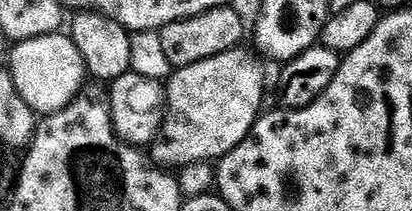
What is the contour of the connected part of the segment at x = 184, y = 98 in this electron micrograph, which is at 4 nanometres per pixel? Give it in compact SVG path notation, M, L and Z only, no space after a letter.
M238 46L223 54L203 58L203 62L178 68L169 76L165 84L165 123L161 126L159 142L151 148L152 159L158 165L180 166L199 160L213 162L235 150L239 142L249 137L257 117L262 115L261 99L265 96L266 65L262 57L256 51L253 52L248 52L245 46Z

